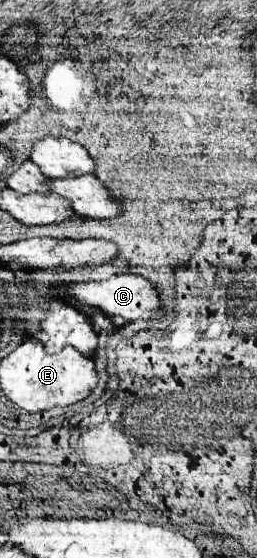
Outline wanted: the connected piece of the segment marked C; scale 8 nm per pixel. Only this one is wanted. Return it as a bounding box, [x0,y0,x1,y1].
[59,275,163,321]

